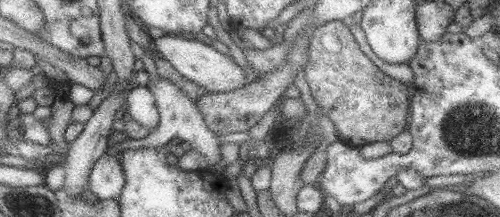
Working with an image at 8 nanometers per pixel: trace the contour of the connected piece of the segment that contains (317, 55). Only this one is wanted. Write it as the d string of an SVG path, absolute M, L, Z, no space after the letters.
M343 20L327 21L312 30L309 39L309 59L306 63L306 79L313 98L321 112L336 126L341 142L358 147L376 141L392 141L401 131L408 129L410 113L410 87L380 70L374 62L360 50L354 40L347 22Z

